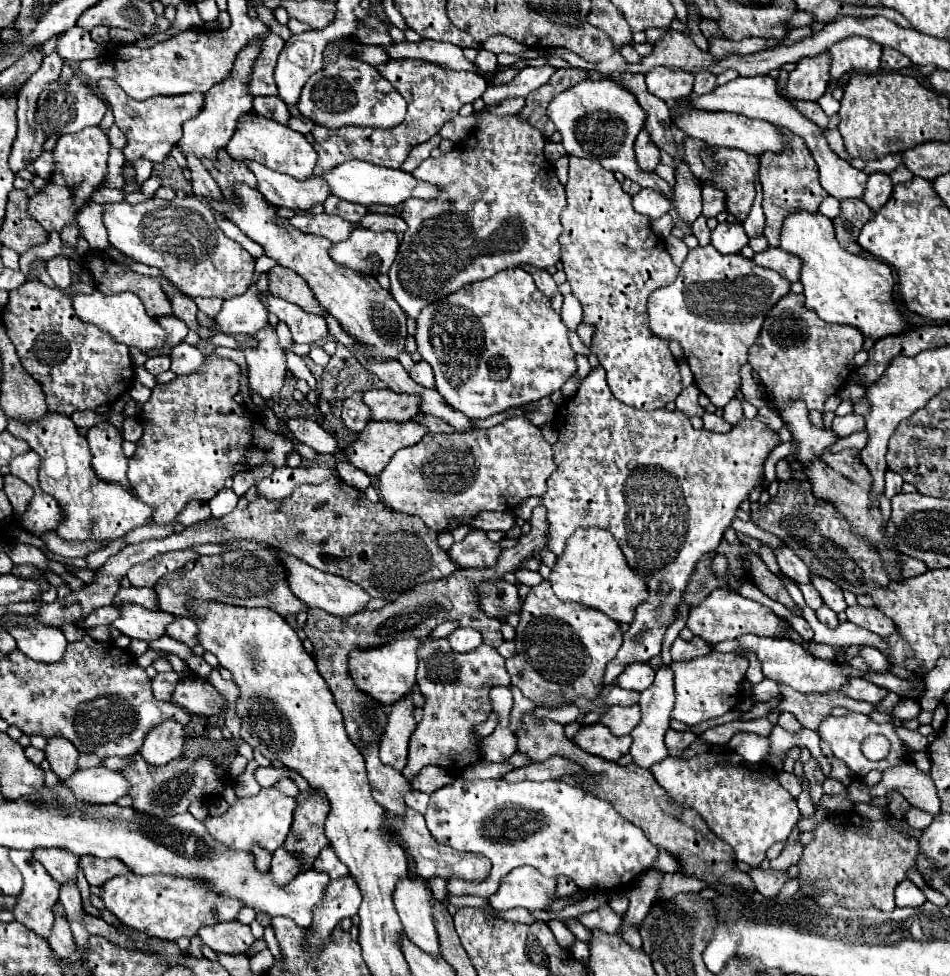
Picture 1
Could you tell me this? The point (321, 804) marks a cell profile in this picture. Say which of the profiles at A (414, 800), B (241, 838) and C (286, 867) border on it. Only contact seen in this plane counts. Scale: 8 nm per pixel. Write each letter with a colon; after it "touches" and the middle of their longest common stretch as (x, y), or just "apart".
A: apart
B: touches (292, 820)
C: touches (294, 856)

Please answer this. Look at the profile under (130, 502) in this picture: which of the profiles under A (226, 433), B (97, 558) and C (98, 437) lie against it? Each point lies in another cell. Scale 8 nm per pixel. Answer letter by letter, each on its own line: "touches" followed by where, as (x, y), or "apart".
A: touches (147, 505)
B: touches (116, 540)
C: touches (99, 477)

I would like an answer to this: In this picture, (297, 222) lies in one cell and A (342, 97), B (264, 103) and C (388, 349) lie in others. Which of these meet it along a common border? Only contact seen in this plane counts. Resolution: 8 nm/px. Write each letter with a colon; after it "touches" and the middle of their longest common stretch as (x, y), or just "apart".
A: apart
B: apart
C: touches (307, 233)

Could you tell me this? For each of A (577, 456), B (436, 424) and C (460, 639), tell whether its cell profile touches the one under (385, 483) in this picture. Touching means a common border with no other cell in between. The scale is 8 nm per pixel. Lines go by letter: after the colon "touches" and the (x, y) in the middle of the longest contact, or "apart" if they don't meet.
A: touches (553, 472)
B: touches (440, 432)
C: apart

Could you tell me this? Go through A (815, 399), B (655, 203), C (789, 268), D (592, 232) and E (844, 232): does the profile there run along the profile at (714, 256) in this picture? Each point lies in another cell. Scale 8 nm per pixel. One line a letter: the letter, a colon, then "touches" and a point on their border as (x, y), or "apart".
A: touches (762, 325)
B: apart
C: touches (771, 269)
D: touches (646, 309)
E: apart

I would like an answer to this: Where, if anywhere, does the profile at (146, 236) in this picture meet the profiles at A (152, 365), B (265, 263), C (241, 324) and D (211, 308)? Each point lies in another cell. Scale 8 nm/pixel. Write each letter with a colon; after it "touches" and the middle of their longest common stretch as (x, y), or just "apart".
A: apart
B: touches (253, 271)
C: touches (238, 295)
D: touches (209, 297)

